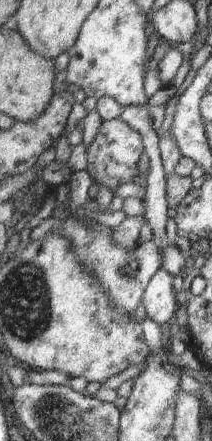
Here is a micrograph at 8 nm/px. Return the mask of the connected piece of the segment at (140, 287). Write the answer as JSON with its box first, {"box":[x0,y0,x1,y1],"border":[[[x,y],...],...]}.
{"box":[30,216,160,314],"border":[[[70,216],[64,219],[46,218],[41,224],[32,228],[30,240],[43,240],[43,236],[49,236],[53,232],[71,240],[71,248],[73,248],[77,260],[83,264],[85,272],[91,272],[99,280],[99,284],[107,292],[109,300],[115,302],[115,306],[121,312],[131,314],[137,310],[137,306],[143,300],[149,280],[160,269],[160,252],[153,239],[145,244],[140,242],[137,248],[127,250],[127,248],[115,244],[115,240],[111,236],[111,232],[113,232],[111,227],[101,224],[87,226],[85,222]]]}

